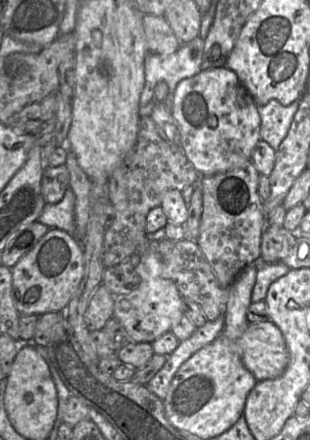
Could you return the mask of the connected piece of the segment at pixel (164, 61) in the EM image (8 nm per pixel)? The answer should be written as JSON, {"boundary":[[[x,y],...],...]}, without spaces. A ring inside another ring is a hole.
{"boundary":[[[198,35],[170,55],[148,53],[144,62],[145,81],[139,107],[154,100],[154,90],[159,82],[166,82],[169,94],[173,94],[182,80],[198,74],[204,59],[204,44],[205,39]]]}

